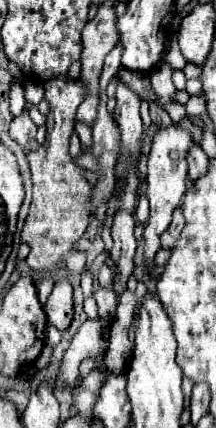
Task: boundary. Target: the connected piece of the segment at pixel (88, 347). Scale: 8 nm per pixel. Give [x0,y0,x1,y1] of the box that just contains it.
[58,317,110,391]

